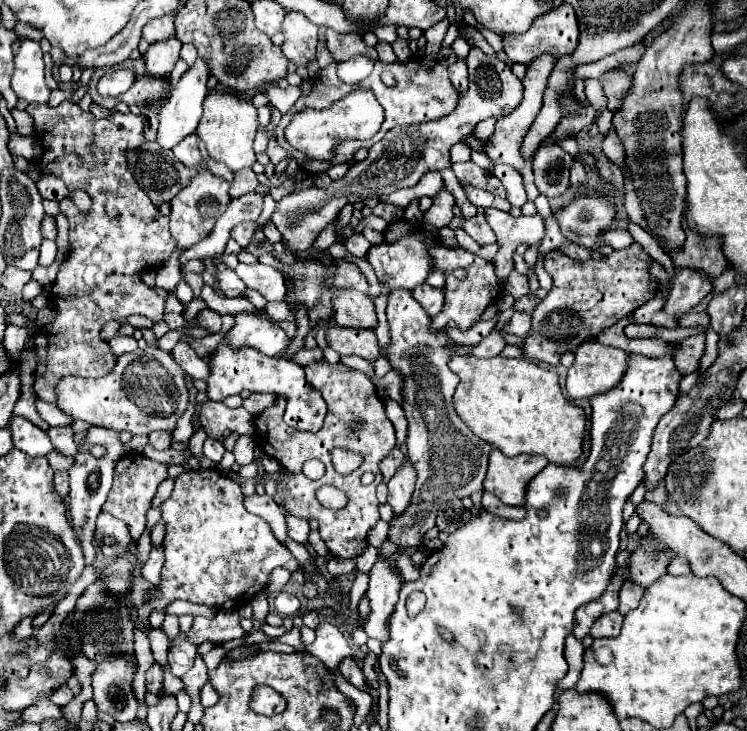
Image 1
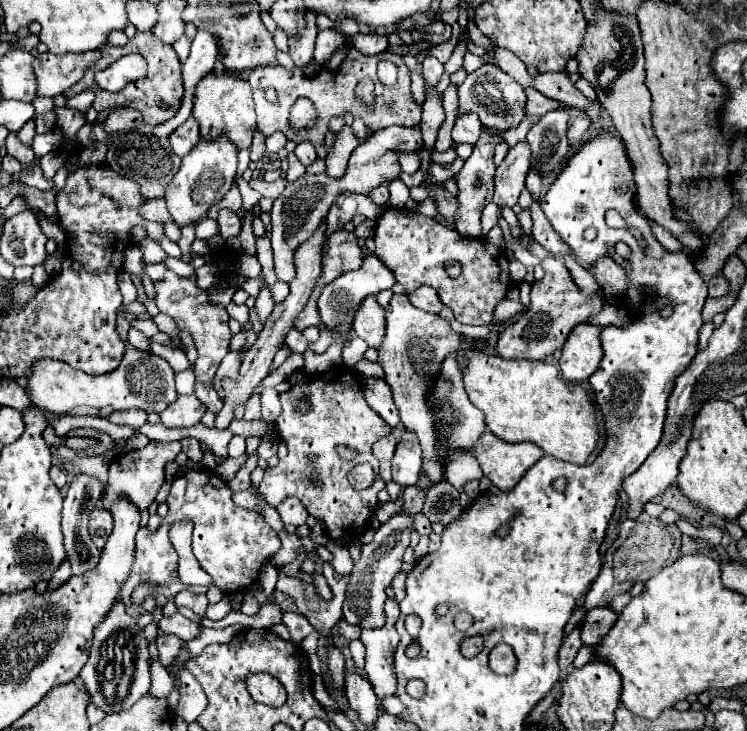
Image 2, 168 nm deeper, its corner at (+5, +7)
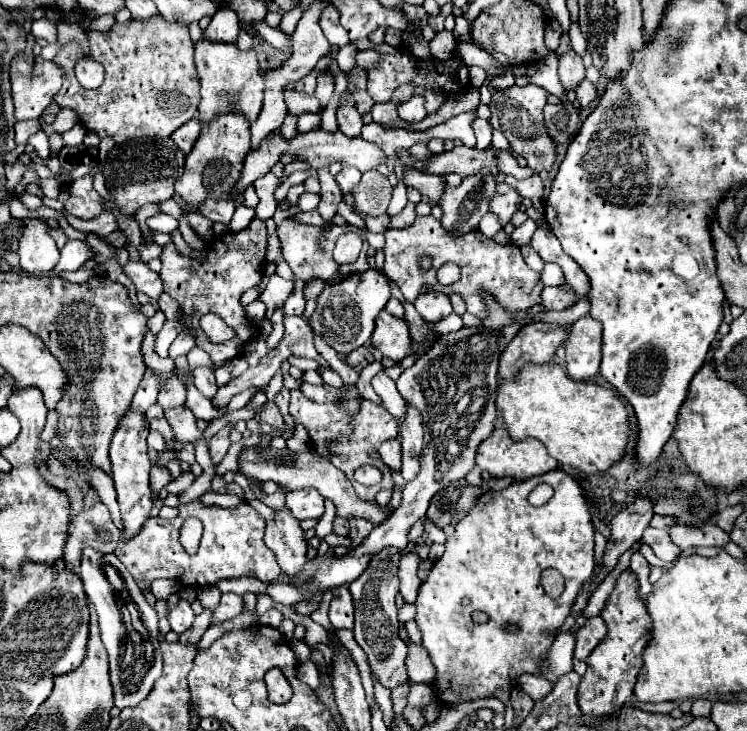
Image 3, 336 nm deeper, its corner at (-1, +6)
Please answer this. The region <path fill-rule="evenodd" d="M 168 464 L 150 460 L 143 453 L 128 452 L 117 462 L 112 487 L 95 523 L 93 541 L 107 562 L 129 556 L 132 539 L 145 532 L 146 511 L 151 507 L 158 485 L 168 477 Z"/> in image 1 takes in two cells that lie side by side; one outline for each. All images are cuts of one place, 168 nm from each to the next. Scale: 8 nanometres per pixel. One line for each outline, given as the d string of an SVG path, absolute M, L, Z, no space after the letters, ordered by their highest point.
M138 452L125 453L116 464L112 487L101 512L107 512L127 524L133 540L137 540L145 532L146 511L151 507L158 485L168 477L168 467L168 464L150 460Z
M101 512L95 523L93 541L107 562L129 556L133 536L122 520Z

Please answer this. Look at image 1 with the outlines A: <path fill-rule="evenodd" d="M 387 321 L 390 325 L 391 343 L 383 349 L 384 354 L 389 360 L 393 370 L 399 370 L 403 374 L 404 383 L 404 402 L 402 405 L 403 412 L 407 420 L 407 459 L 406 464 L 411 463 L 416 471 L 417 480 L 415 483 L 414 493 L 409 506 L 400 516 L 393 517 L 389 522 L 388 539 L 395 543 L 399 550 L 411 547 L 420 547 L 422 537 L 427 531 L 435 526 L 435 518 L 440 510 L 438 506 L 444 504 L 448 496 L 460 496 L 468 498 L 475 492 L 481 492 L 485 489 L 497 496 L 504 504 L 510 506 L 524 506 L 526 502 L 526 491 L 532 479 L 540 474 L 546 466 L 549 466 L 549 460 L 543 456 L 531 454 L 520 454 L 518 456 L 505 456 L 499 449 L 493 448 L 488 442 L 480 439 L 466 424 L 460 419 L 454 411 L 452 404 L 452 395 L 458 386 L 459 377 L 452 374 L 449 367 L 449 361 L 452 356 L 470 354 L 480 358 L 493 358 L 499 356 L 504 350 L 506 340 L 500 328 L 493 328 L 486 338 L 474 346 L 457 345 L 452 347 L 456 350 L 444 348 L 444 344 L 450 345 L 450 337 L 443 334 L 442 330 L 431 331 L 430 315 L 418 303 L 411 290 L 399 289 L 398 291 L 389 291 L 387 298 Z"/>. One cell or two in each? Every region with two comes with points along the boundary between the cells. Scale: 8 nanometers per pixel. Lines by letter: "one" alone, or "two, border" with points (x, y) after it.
A: two, border (493, 448), (489, 454), (486, 472), (482, 480), (483, 488)

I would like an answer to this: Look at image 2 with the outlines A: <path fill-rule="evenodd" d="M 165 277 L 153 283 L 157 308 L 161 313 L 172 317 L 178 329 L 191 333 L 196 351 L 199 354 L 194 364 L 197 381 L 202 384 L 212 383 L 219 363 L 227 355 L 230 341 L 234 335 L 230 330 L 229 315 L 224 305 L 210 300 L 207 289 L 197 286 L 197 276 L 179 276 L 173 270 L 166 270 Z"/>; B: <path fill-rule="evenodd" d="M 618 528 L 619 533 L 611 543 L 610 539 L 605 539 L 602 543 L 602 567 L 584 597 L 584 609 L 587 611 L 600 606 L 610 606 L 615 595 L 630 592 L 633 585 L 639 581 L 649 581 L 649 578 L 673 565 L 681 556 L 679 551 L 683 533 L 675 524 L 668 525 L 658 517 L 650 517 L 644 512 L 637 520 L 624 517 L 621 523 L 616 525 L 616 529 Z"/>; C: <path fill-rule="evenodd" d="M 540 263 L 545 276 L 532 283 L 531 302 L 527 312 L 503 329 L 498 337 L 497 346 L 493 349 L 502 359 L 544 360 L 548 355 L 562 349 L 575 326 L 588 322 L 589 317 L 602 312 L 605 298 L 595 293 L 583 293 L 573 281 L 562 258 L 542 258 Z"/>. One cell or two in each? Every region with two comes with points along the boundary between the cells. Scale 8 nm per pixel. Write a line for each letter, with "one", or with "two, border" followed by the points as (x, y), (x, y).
A: one
B: one
C: one

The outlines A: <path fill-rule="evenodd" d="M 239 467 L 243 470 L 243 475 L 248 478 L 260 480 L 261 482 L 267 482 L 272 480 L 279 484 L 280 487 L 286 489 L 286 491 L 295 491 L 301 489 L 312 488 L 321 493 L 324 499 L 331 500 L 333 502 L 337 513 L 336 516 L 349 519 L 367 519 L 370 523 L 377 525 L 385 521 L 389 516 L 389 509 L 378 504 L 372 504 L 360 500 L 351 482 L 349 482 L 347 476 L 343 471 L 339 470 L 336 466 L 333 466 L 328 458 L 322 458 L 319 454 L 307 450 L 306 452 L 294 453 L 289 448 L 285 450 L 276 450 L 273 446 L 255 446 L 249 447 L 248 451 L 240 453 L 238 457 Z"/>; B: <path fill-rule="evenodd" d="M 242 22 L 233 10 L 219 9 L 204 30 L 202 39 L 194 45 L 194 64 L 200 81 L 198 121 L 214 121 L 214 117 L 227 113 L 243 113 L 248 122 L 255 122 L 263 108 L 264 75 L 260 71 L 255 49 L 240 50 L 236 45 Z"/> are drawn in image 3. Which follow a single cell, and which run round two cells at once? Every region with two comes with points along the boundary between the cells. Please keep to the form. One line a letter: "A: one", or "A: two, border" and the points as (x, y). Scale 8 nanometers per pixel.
A: one
B: two, border (202, 39), (219, 42), (235, 44)

